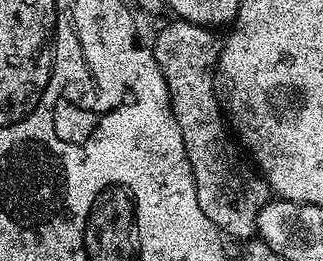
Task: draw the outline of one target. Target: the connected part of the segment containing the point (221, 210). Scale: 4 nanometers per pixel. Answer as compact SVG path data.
M173 18L171 22L157 33L156 43L153 42L151 48L152 54L156 56L158 65L162 69L166 89L170 93L172 112L178 121L178 129L182 129L186 157L194 173L198 205L202 205L202 213L206 213L206 217L210 217L210 221L214 221L214 225L225 236L233 235L234 238L240 239L239 241L247 241L257 234L258 213L270 202L270 188L264 176L258 173L257 168L251 162L243 163L240 160L241 152L238 150L237 140L230 134L230 127L226 122L216 81L216 66L220 60L221 40L211 27L199 27L185 19Z

